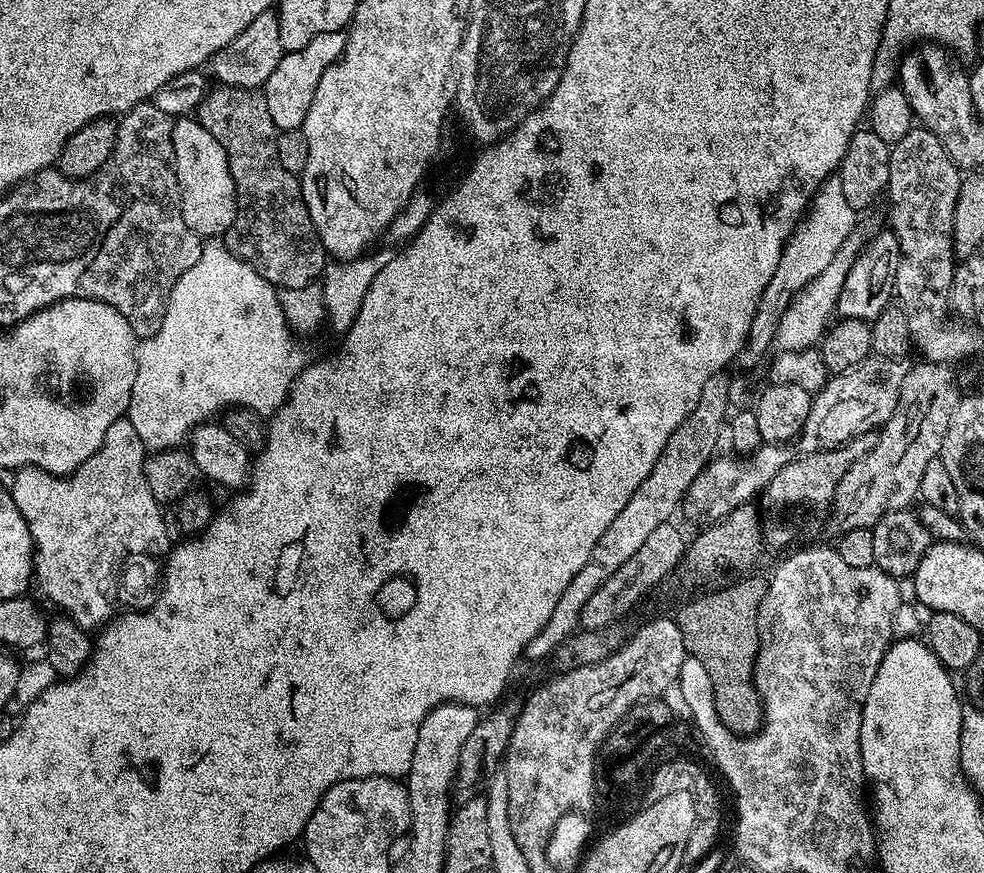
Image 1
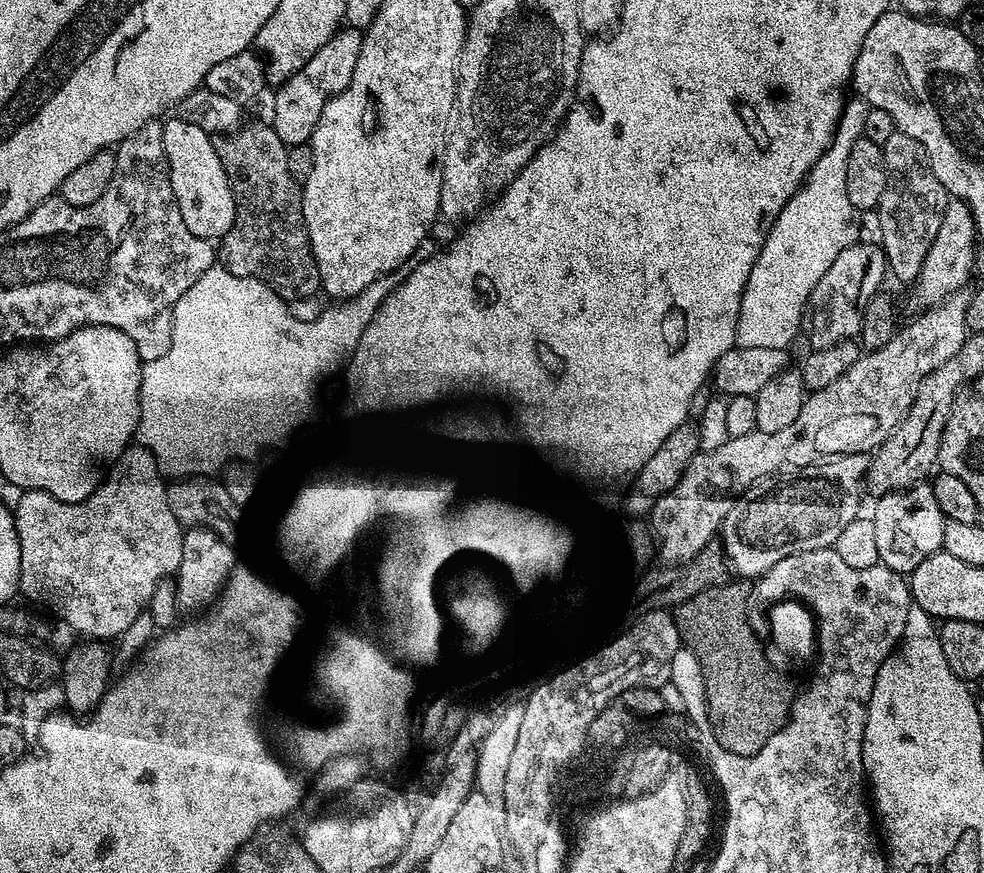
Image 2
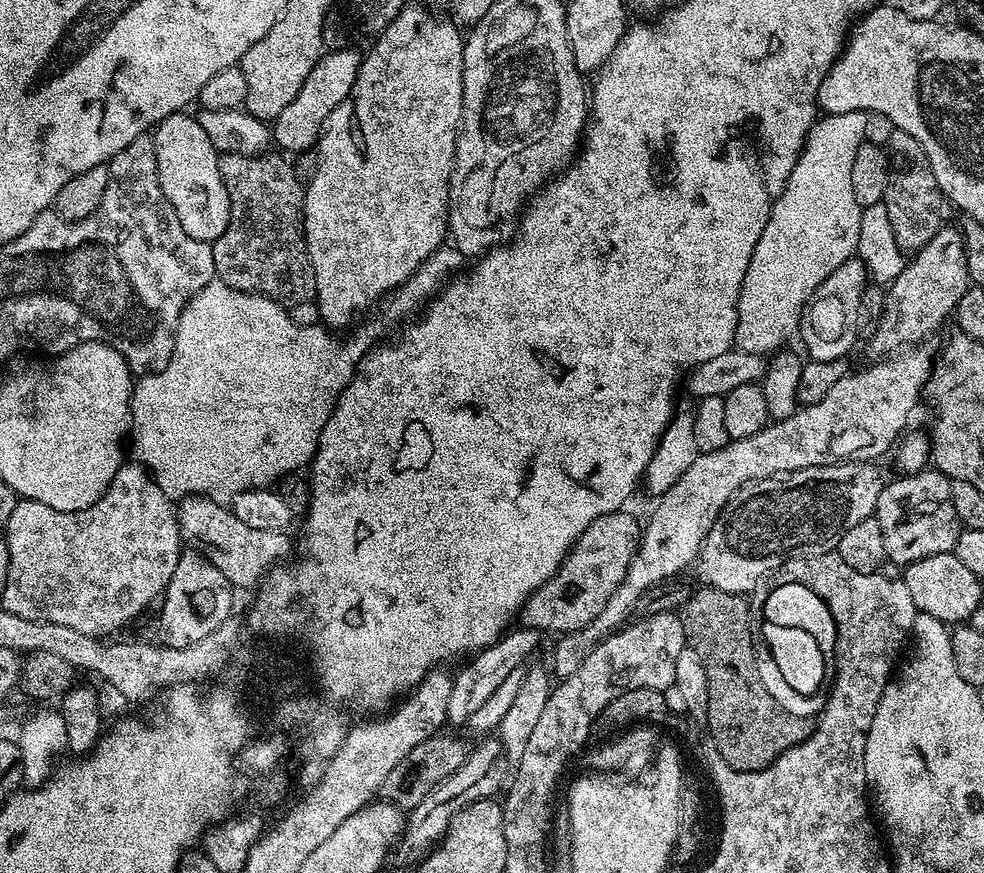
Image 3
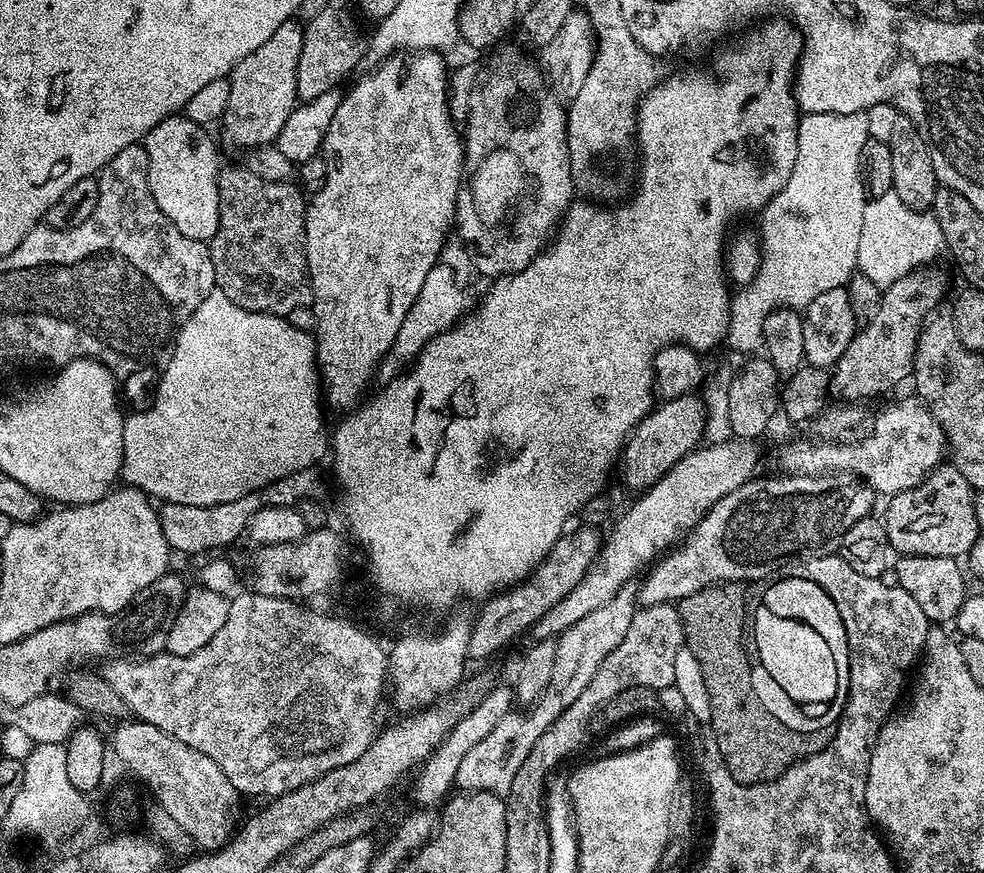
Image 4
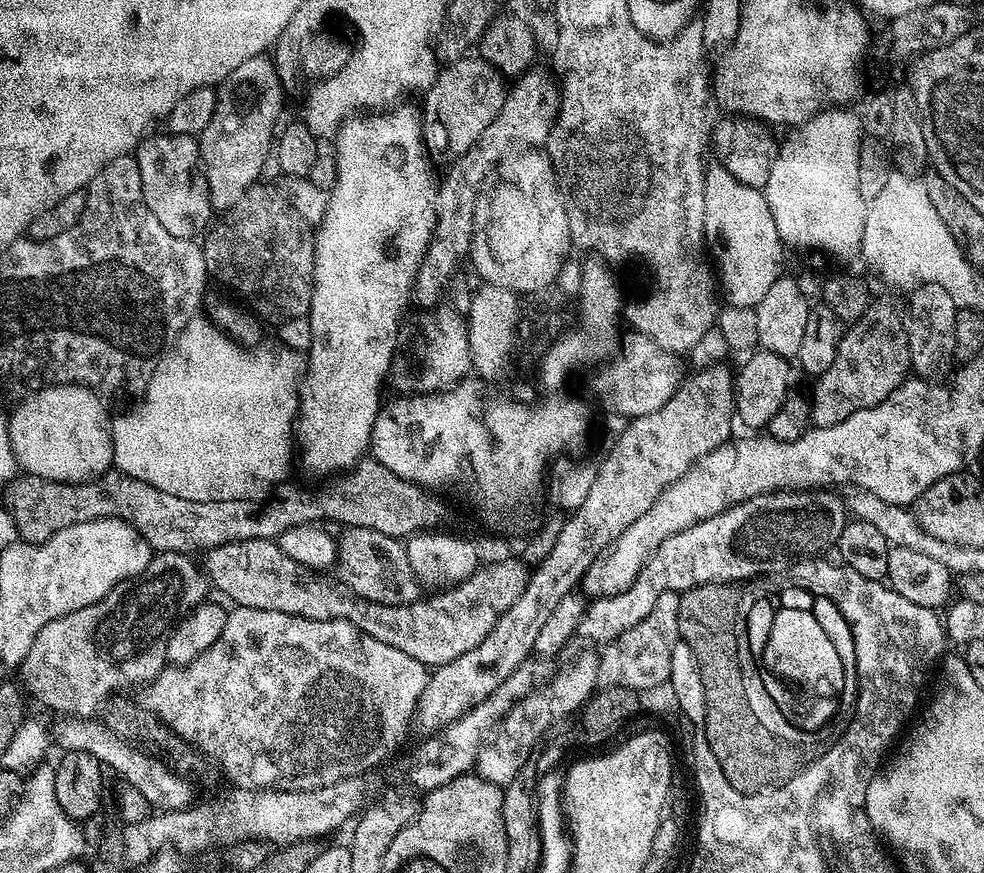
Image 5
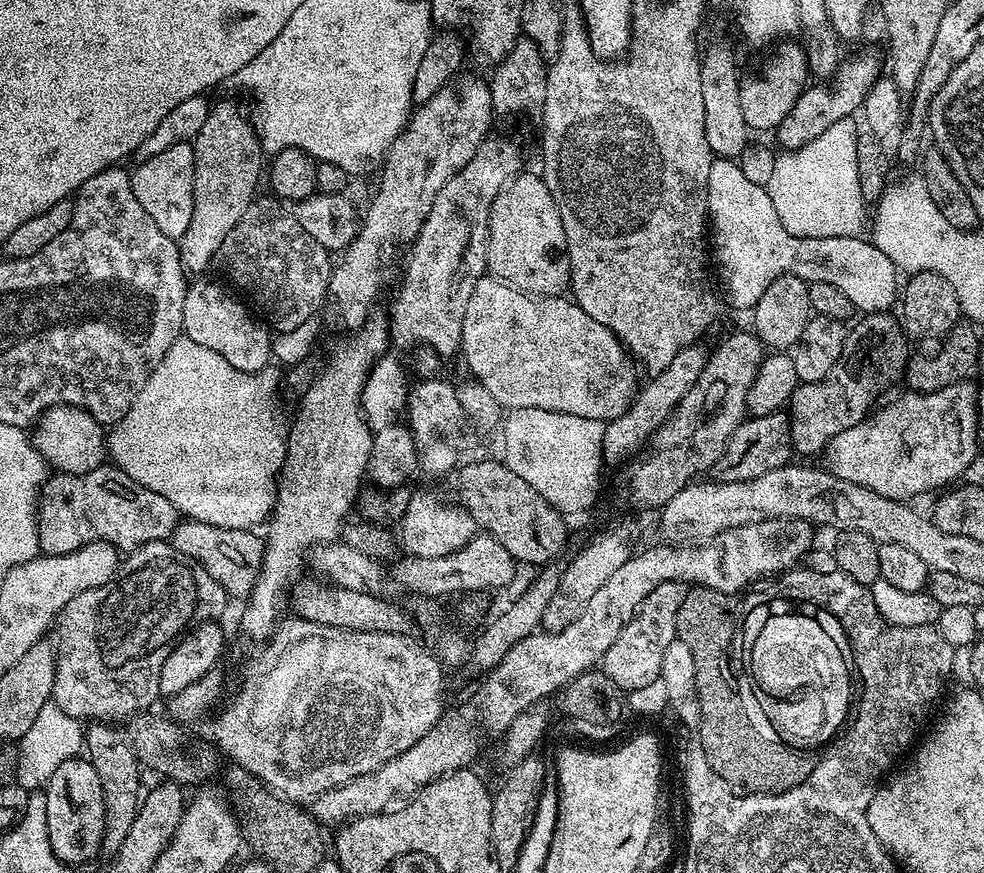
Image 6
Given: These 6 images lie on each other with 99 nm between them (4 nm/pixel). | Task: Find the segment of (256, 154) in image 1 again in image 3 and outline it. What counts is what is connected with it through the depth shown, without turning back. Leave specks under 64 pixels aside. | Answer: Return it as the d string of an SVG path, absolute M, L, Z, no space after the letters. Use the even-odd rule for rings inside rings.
M272 176L272 180L264 180L264 188L272 188L272 196L260 188L260 180L248 180L248 184L240 184L240 188L244 188L247 200L254 203L252 208L244 208L244 216L240 216L240 224L244 224L244 228L227 232L211 245L210 259L216 267L215 279L239 292L255 292L277 302L307 301L315 293L316 275L308 257L308 241L304 235L305 185L297 176L288 176L288 204L284 204L284 180L276 180L276 176Z

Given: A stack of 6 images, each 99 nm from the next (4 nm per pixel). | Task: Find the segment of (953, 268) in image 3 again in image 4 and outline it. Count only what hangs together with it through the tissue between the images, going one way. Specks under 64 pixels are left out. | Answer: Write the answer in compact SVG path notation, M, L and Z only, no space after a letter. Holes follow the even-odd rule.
M915 270L904 276L901 280L883 289L880 304L876 312L871 316L871 320L857 331L855 338L846 346L842 358L831 369L830 392L834 397L845 396L845 401L856 402L859 396L872 396L875 392L880 392L883 388L891 386L895 380L900 380L904 375L909 375L916 358L916 343L920 340L920 330L924 326L924 321L937 311L940 299L944 296L944 284L932 272L928 270Z

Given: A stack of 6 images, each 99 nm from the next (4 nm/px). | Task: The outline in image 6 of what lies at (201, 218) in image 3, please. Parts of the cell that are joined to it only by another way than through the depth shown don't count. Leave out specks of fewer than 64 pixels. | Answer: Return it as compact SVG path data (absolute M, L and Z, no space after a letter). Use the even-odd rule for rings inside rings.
M191 143L175 144L162 150L162 154L154 154L154 158L139 161L135 165L137 168L130 172L134 198L149 218L154 220L154 226L158 226L162 234L171 238L186 234L190 218L194 214L195 153L195 147Z

